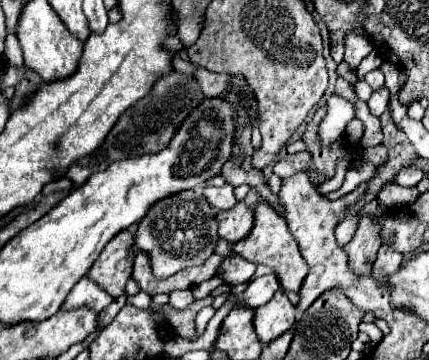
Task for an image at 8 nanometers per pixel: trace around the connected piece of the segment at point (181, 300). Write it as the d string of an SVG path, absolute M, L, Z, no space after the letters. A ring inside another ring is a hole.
M190 289L176 290L169 295L169 298L170 304L178 310L185 309L194 300Z

